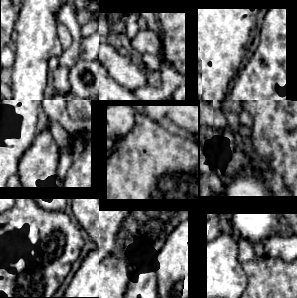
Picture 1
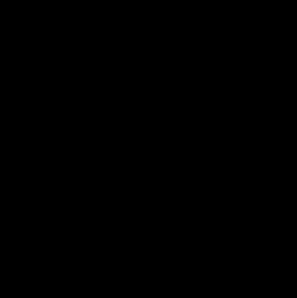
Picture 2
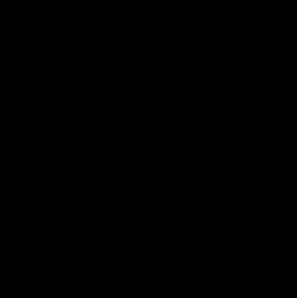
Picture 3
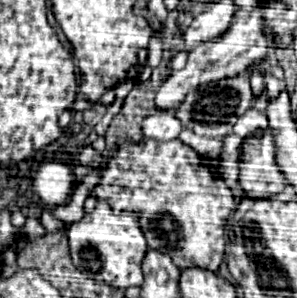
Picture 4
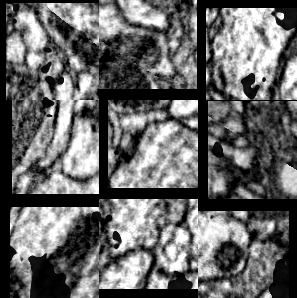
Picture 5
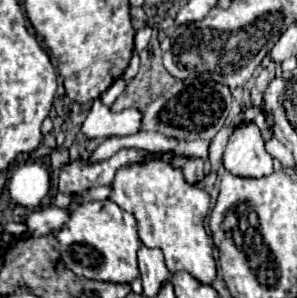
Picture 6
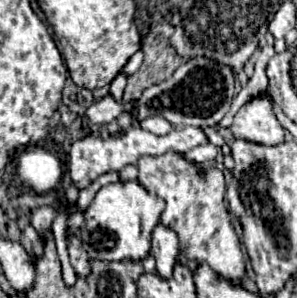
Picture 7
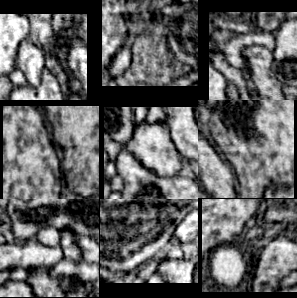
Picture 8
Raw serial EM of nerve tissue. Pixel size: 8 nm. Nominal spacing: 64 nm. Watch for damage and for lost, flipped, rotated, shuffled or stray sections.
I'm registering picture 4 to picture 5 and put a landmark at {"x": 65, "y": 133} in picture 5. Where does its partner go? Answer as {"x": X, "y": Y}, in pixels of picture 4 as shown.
{"x": 280, "y": 147}

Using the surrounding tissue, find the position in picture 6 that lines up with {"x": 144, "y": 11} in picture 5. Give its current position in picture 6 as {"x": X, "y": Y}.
{"x": 188, "y": 12}

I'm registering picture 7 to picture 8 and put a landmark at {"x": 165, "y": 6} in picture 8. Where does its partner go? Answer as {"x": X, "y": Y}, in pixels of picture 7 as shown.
{"x": 174, "y": 2}

